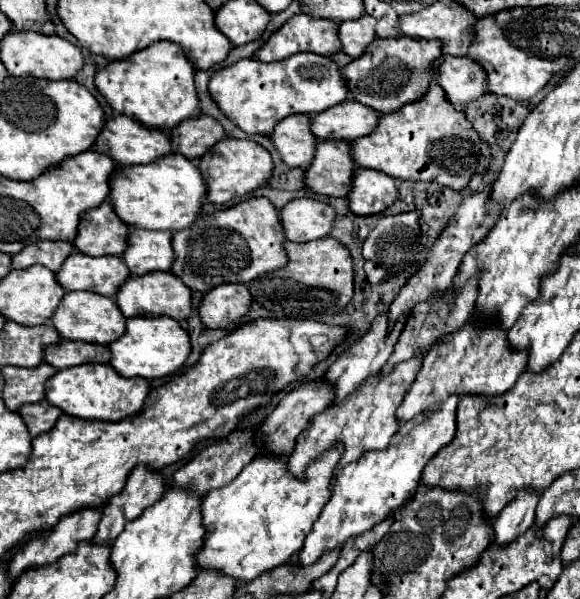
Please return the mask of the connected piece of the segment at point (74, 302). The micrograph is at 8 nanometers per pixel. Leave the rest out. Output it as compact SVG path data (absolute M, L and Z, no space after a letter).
M72 291L66 293L60 301L56 313L52 315L52 323L62 339L70 341L86 341L86 343L100 343L110 345L112 341L120 339L126 333L126 319L122 317L120 307L114 299L90 293L90 291Z

